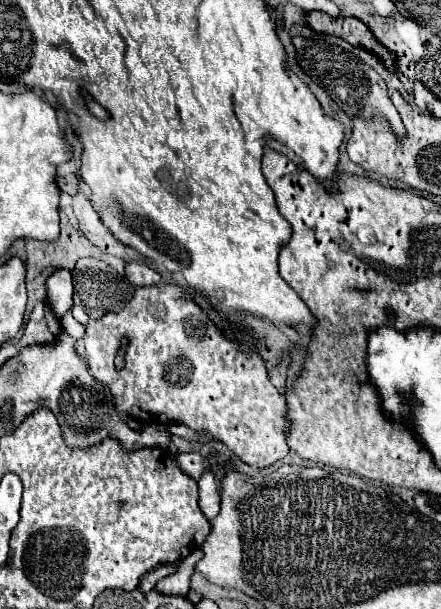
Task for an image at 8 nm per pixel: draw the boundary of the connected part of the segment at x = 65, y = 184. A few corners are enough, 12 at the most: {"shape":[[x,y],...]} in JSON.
{"shape":[[56,177],[60,193],[74,195],[78,191],[78,177]]}

